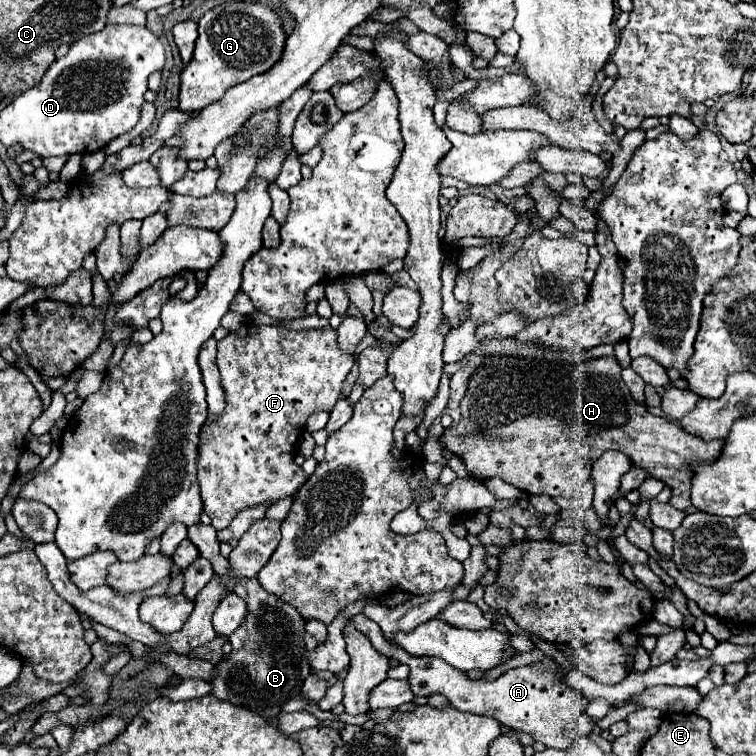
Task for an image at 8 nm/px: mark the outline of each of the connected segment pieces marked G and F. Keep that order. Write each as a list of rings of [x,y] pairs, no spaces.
[[[224,2],[220,6],[214,6],[200,18],[198,34],[200,36],[196,40],[194,58],[180,74],[180,110],[200,112],[208,104],[220,100],[228,88],[270,70],[280,60],[286,44],[286,34],[280,16],[268,4],[262,2]]]
[[[252,324],[248,328],[230,332],[218,342],[216,362],[220,368],[220,384],[226,394],[226,408],[216,418],[206,420],[200,430],[198,484],[204,512],[212,518],[212,526],[222,530],[238,512],[260,504],[270,506],[282,498],[294,496],[306,482],[306,474],[294,462],[292,454],[296,440],[304,432],[310,414],[318,410],[330,412],[334,408],[354,358],[346,358],[342,350],[338,350],[336,330],[332,326],[288,330],[284,326]]]

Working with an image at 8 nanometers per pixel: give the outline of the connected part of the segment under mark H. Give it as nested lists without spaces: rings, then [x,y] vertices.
[[[484,356],[484,364],[476,368],[476,372],[470,376],[466,396],[460,402],[462,420],[454,428],[448,428],[444,432],[442,442],[450,452],[462,458],[474,478],[488,480],[498,476],[528,494],[548,494],[552,498],[572,498],[574,490],[590,478],[592,464],[606,450],[620,450],[630,456],[634,466],[646,466],[646,470],[650,470],[650,476],[670,486],[670,504],[678,510],[686,510],[690,506],[688,466],[694,462],[712,462],[720,454],[724,440],[704,442],[698,436],[686,434],[674,420],[652,416],[644,404],[638,404],[632,398],[628,386],[620,378],[620,372],[622,368],[614,356],[582,362],[582,378],[580,366],[572,362],[540,362],[514,356]]]

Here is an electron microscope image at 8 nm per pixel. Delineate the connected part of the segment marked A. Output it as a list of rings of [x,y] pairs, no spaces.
[[[360,613],[352,618],[355,627],[370,639],[374,648],[389,659],[396,658],[400,664],[410,668],[410,688],[416,696],[444,694],[450,704],[462,712],[472,712],[480,716],[492,716],[510,730],[520,730],[530,734],[534,740],[542,742],[548,748],[566,750],[578,736],[574,730],[576,716],[582,714],[588,706],[588,700],[572,686],[564,682],[564,670],[550,658],[544,658],[530,666],[520,666],[504,672],[498,680],[470,680],[456,668],[450,668],[444,660],[438,658],[418,658],[408,654],[400,647],[392,646],[383,636],[380,627]]]

